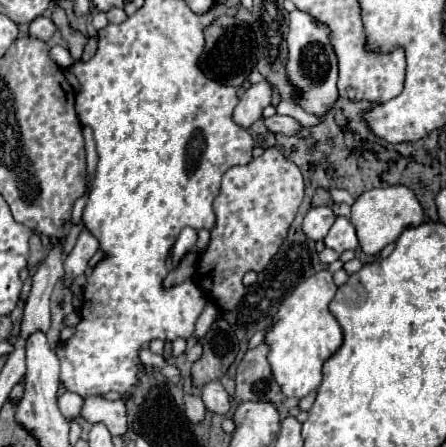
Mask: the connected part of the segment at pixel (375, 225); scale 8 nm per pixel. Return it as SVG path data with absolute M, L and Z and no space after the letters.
M388 185L364 191L352 205L352 217L350 217L352 225L356 227L360 247L366 255L378 255L386 245L394 243L400 237L404 227L418 225L422 219L424 219L422 205L416 199L414 191L406 185Z

